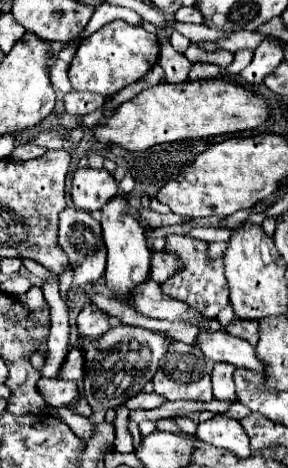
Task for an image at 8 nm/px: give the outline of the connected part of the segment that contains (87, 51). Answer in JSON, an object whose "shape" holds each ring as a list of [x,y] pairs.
{"shape":[[[116,20],[102,26],[98,32],[90,34],[78,44],[76,56],[70,64],[70,82],[74,90],[98,92],[110,98],[118,90],[134,84],[158,62],[158,38],[146,32],[142,26],[132,26],[128,22]]]}

